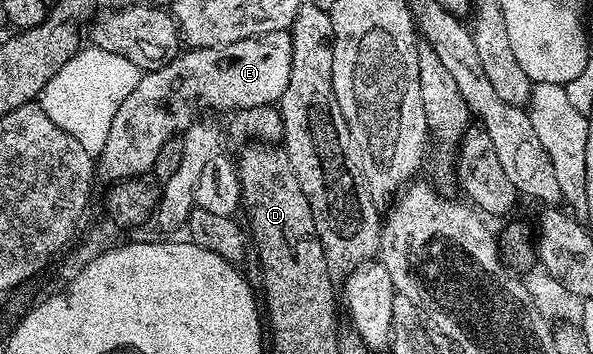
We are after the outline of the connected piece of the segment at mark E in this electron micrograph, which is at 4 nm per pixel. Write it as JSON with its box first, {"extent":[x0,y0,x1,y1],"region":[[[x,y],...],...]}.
{"extent":[97,31,292,182],"region":[[[286,31],[261,34],[248,40],[233,42],[224,48],[191,48],[176,56],[173,62],[169,62],[169,66],[143,72],[133,94],[129,94],[129,98],[121,102],[121,110],[117,110],[113,126],[109,126],[109,138],[105,138],[105,146],[97,157],[98,175],[104,176],[107,182],[118,182],[150,173],[161,148],[172,137],[186,132],[189,125],[200,119],[202,112],[199,111],[202,108],[211,107],[215,112],[230,113],[232,110],[256,108],[262,104],[274,105],[289,86],[292,66],[291,33]]]}

